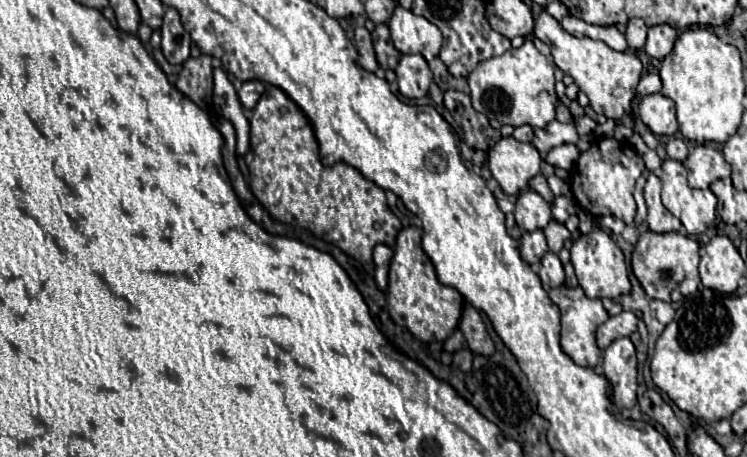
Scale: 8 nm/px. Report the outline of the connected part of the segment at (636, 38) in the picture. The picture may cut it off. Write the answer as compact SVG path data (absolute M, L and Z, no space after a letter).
M630 18L626 24L626 40L628 40L628 50L638 50L644 46L644 38L648 34L648 28L642 18Z

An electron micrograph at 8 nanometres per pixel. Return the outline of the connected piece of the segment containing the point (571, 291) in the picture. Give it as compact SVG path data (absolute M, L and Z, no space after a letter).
M554 288L548 292L552 302L560 308L560 324L562 324L562 350L578 364L586 368L594 368L600 360L600 350L596 346L596 328L608 320L608 312L602 306L602 300L590 300L582 288Z

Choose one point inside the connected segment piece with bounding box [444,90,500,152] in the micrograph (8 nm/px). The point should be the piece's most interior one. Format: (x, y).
(478, 134)

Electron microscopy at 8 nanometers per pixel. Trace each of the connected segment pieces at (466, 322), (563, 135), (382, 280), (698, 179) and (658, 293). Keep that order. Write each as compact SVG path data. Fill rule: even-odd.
M466 304L466 308L464 308L462 320L460 320L460 330L464 332L466 346L474 354L480 354L480 356L492 356L494 354L494 342L488 336L480 314L470 304Z
M558 120L550 122L546 128L536 128L534 130L534 140L532 140L532 144L536 146L536 150L540 154L550 152L554 146L576 144L576 142L578 142L576 126L572 122L570 124L562 124Z
M380 244L380 246L374 248L374 264L376 264L374 278L376 278L376 284L378 284L378 288L382 292L388 286L388 266L390 266L390 260L392 260L392 250L388 246Z
M694 146L684 160L688 168L688 184L690 188L706 190L714 180L730 178L730 164L724 160L722 152L710 146Z
M644 230L644 232L640 234L636 246L634 246L634 252L632 252L632 272L634 272L634 276L638 278L638 282L640 282L640 286L644 288L644 292L646 292L648 298L662 300L662 302L670 302L670 294L684 282L686 270L684 270L682 262L694 262L694 268L698 268L698 266L696 266L696 262L698 262L698 244L696 244L696 240L692 240L692 238L688 238L688 236L680 234L680 232L656 234L656 232L652 232L652 230Z

